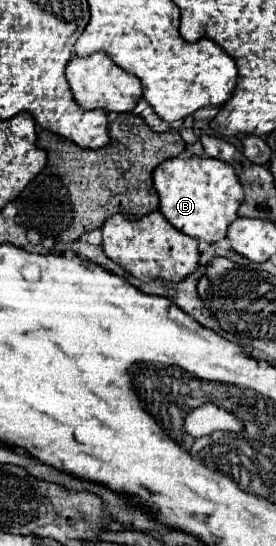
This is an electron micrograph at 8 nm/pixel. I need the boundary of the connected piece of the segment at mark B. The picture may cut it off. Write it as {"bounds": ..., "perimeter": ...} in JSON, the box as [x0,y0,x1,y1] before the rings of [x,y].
{"bounds":[153,156,245,244],"perimeter":[[[201,156],[161,162],[153,172],[153,186],[161,198],[159,210],[163,216],[183,234],[211,244],[225,238],[227,226],[237,218],[237,210],[245,198],[245,190],[239,186],[231,164]]]}

